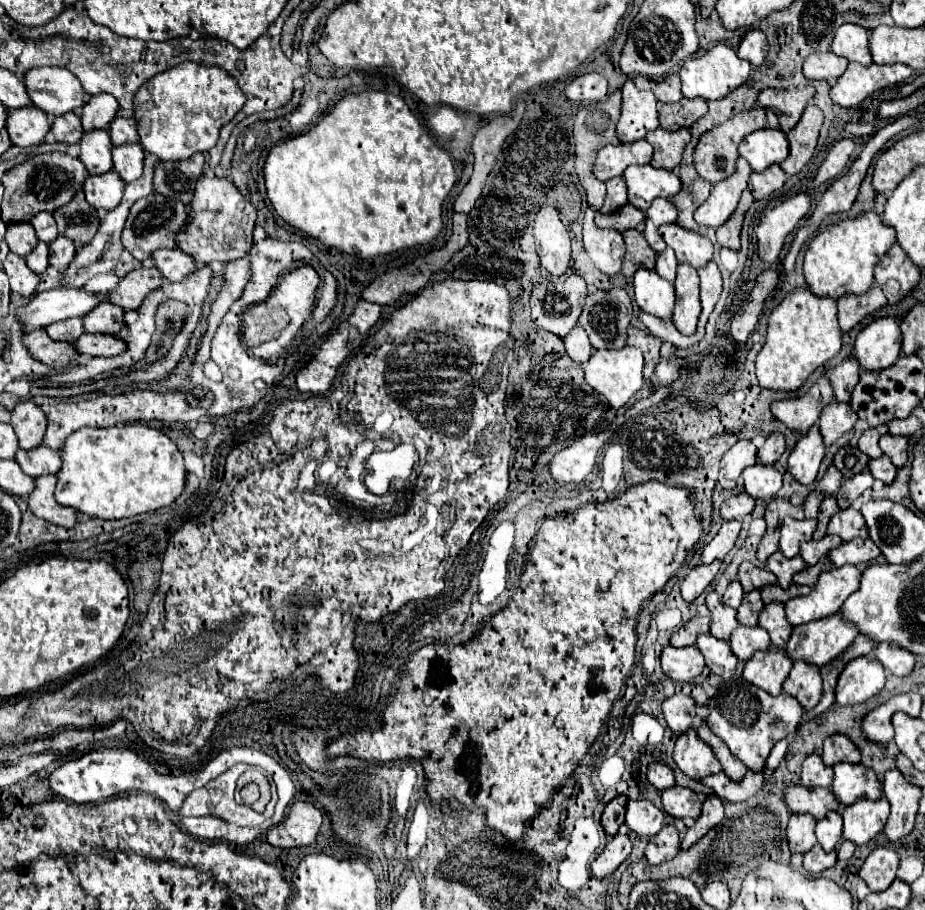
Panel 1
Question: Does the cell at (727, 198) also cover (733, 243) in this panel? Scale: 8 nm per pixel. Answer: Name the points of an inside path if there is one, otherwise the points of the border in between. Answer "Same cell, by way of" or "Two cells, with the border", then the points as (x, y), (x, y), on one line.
Two cells, with the border (716, 229), (720, 225), (723, 225), (724, 221), (727, 221), (731, 217), (731, 214), (735, 211), (735, 208), (739, 203), (743, 190), (748, 189)

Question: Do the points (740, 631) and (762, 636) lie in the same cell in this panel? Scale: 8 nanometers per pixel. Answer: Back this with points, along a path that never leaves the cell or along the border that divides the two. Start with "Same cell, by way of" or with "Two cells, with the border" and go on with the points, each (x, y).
Same cell, by way of (751, 631)

